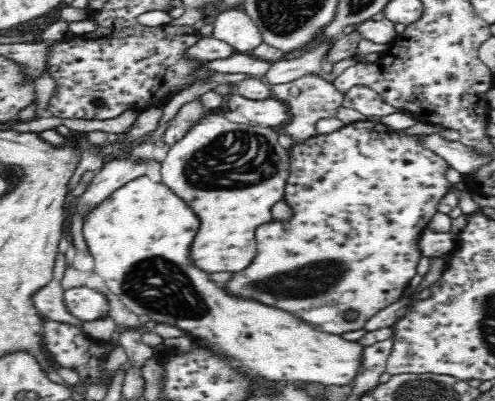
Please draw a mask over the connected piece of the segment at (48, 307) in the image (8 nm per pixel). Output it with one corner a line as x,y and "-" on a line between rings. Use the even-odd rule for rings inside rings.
58,253
57,261
55,261
55,271
53,271
53,279
40,290
32,293
32,302
38,315
42,316
45,320
55,320
79,325
83,321
74,319
64,304
64,289
61,286
61,281
66,269
65,255

